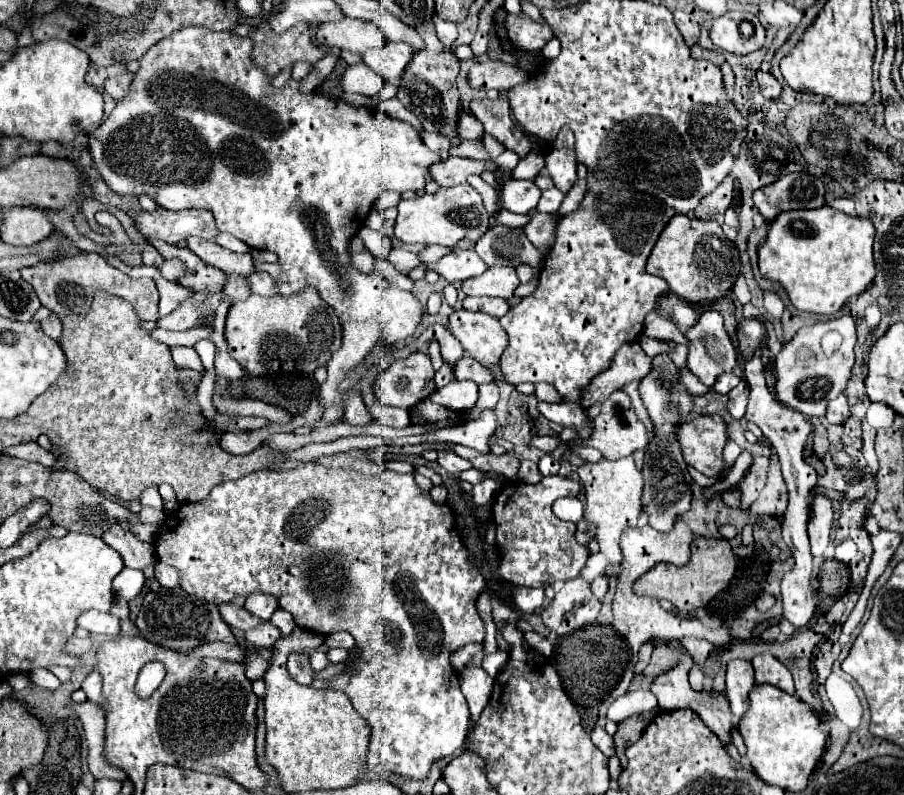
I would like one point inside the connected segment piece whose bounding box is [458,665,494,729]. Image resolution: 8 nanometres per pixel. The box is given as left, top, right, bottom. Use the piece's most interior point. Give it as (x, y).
(476, 684)

